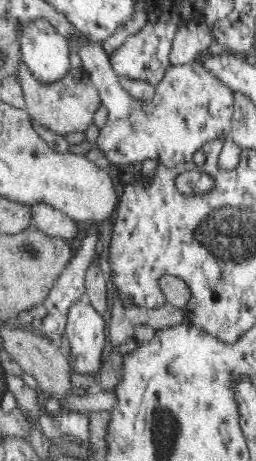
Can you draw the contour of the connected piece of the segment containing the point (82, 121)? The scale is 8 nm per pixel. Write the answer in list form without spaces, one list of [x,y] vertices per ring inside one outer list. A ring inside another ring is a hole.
[[[23,60],[18,66],[17,73],[26,104],[25,109],[29,116],[41,126],[65,137],[70,133],[85,132],[94,122],[95,112],[102,102],[97,87],[82,66],[79,68],[71,67],[60,81],[52,83],[42,83],[35,79]]]

